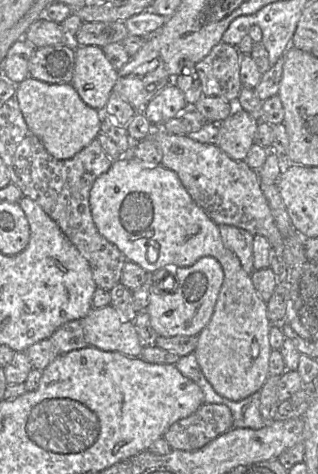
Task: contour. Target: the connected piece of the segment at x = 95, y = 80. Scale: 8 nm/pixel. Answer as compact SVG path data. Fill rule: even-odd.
M78 46L70 84L89 107L103 112L117 80L117 71L101 47Z

